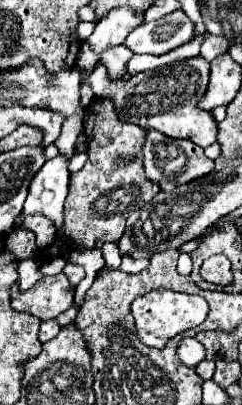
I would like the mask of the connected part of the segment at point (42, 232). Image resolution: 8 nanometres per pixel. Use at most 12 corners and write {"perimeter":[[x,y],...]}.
{"perimeter":[[22,216],[16,226],[36,234],[36,246],[44,248],[56,232],[46,216]]}

